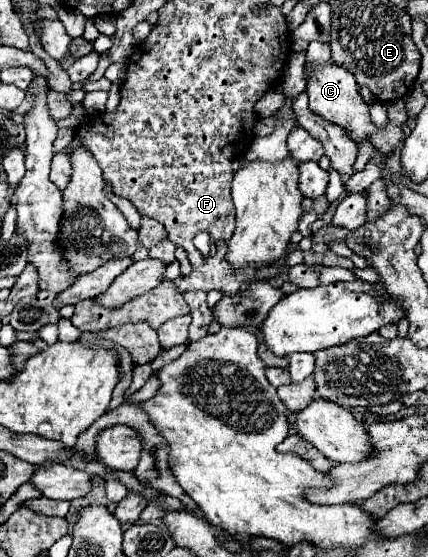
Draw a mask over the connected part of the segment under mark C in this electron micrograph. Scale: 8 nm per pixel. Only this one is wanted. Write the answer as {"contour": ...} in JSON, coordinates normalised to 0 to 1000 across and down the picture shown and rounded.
{"contour":[[[764,113],[745,124],[736,124],[722,142],[717,142],[717,171],[722,171],[722,196],[755,210],[759,217],[797,228],[834,260],[848,253],[862,253],[871,268],[890,271],[895,278],[914,278],[923,275],[928,264],[937,264],[942,250],[946,250],[946,224],[960,224],[951,203],[946,203],[946,185],[942,178],[914,181],[909,185],[909,221],[904,228],[886,232],[862,206],[862,189],[843,178],[839,171],[839,153],[829,145],[829,138],[820,131],[811,131],[806,124],[792,124],[783,113]]]}

